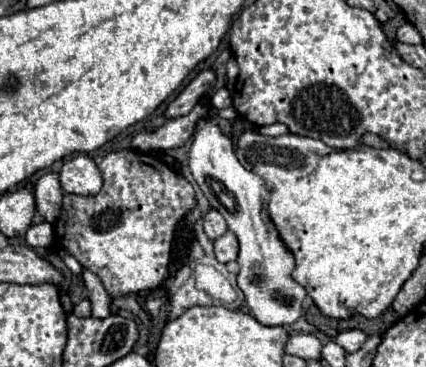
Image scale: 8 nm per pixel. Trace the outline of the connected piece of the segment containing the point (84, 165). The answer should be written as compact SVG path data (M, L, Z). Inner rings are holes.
M76 155L64 161L60 169L60 183L64 193L96 195L102 187L102 175L90 157Z

